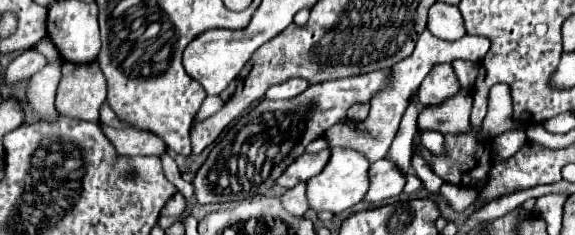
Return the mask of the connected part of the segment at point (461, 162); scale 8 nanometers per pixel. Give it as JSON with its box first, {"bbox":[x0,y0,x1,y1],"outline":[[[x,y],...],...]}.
{"bbox":[421,132,491,186],"outline":[[[475,132],[447,134],[445,146],[445,156],[433,156],[425,148],[421,150],[423,158],[429,162],[433,172],[437,172],[437,176],[457,186],[475,186],[477,182],[485,184],[489,180],[491,154],[485,144],[477,142]]]}

